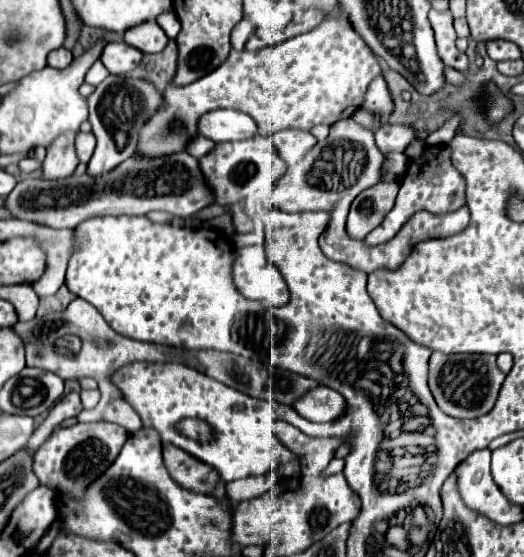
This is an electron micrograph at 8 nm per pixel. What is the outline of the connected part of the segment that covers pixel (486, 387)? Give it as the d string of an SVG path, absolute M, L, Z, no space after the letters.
M433 352L429 360L429 388L433 392L433 398L445 414L455 418L475 418L475 414L487 414L493 402L497 400L503 380L505 376L499 372L495 360L485 360L485 354L449 354L447 356L441 352Z

